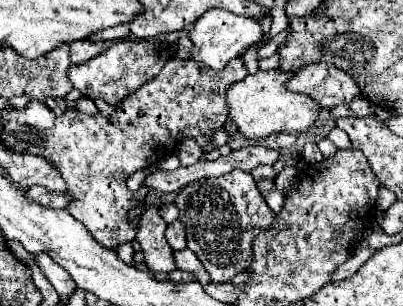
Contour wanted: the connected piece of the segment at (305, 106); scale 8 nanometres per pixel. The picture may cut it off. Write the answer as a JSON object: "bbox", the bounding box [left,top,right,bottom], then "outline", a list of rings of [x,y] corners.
{"bbox":[226,70,320,140],"outline":[[[258,70],[256,74],[248,74],[244,80],[228,86],[226,90],[226,102],[228,102],[228,116],[238,126],[238,132],[246,140],[260,140],[270,134],[280,132],[302,132],[308,126],[314,124],[318,118],[320,106],[308,98],[306,94],[296,94],[284,88],[284,82],[288,80],[286,72],[280,70]]]}

